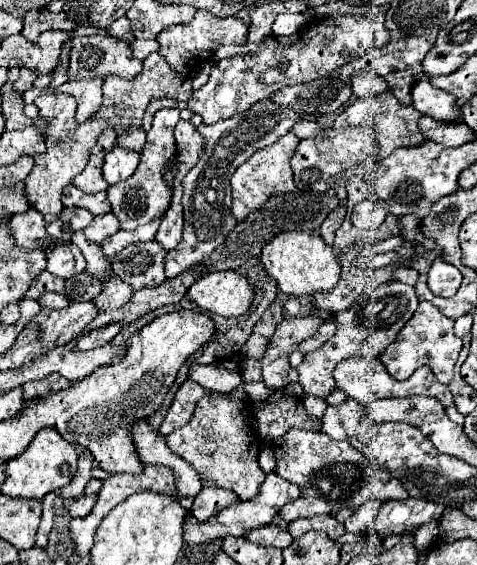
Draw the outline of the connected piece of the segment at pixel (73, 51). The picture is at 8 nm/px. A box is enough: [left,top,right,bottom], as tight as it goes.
[51,34,143,88]

